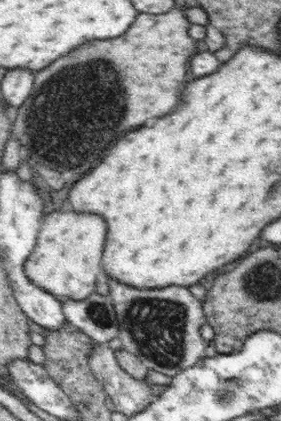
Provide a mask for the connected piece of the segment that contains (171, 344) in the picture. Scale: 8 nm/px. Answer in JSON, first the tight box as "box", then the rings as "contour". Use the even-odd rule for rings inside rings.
{"box":[108,277,207,377],"contour":[[[108,277],[109,297],[114,304],[114,309],[119,323],[119,338],[125,351],[136,355],[148,370],[160,372],[166,376],[174,377],[188,367],[196,366],[205,358],[206,343],[201,336],[200,328],[207,323],[203,310],[203,303],[186,287],[162,287],[160,291],[140,291],[134,287],[124,287],[124,284]]]}

